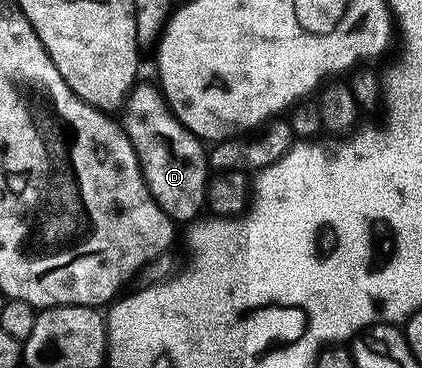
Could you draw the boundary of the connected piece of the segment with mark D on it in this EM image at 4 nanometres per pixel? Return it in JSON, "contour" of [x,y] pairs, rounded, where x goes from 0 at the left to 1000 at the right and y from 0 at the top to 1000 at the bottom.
{"contour":[[[318,231],[294,280],[291,348],[334,457],[334,484],[348,497],[367,552],[415,606],[464,603],[491,557],[491,516],[500,489],[488,386],[438,351],[408,302],[374,234]]]}

